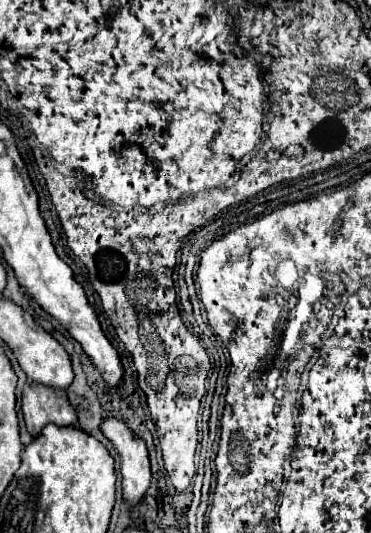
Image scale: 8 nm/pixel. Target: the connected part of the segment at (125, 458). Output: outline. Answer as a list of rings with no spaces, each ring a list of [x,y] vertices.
[[[108,418],[102,422],[104,436],[114,444],[120,456],[120,472],[122,472],[122,496],[134,508],[142,502],[150,486],[150,462],[146,442],[132,434],[132,430],[116,418]]]

